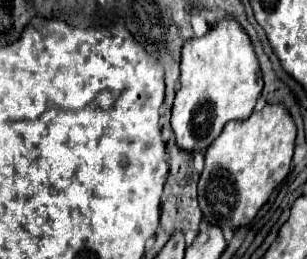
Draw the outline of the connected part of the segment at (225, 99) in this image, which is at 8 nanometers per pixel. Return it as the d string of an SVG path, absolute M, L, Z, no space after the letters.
M225 16L205 36L183 44L179 82L171 128L183 150L205 150L229 120L243 120L253 112L263 78L251 38L233 16Z

